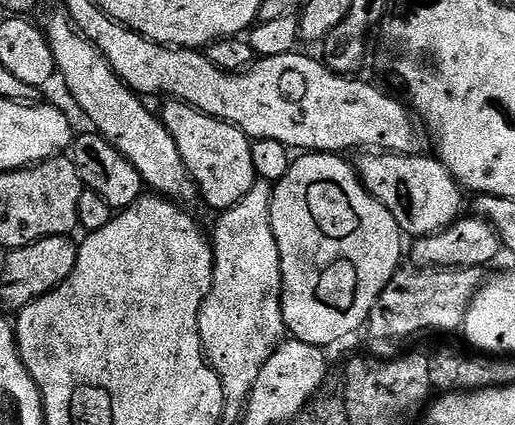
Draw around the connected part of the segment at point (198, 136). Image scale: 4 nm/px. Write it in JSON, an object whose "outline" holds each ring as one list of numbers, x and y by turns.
{"outline":[[170,100,165,104,167,106,160,110,160,117,172,140,176,140,176,148,180,148,180,156,197,193,202,193,203,200,214,209,214,212,227,210,240,200,244,200,245,193,248,192,248,188,252,188,256,180,252,164,251,139,237,126,208,116,186,102]]}

